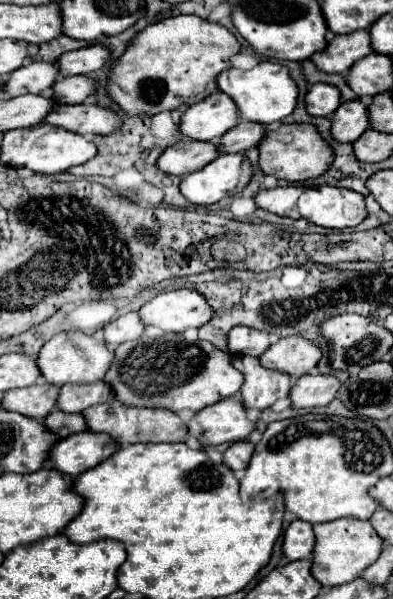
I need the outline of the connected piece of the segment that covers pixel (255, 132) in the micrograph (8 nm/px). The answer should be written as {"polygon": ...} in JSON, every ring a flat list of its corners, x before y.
{"polygon":[[242,121,236,127,228,129,216,141,218,153,220,155,224,155,224,153,242,153,242,151,258,145,260,139,264,137,264,131,266,131,264,125,252,125,250,121]]}

